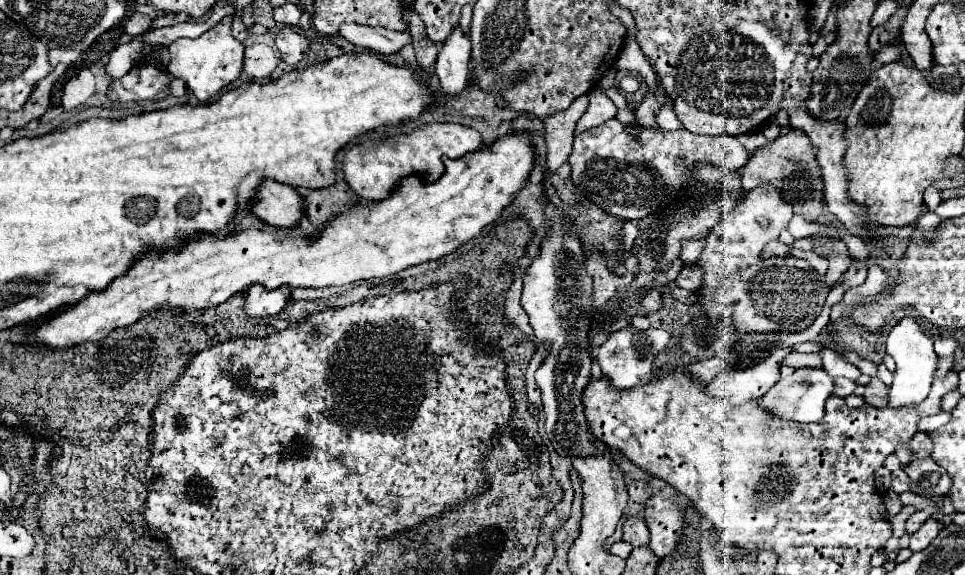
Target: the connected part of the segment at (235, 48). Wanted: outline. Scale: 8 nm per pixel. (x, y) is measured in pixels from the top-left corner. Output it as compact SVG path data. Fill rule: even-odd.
M225 16L217 26L201 34L199 38L179 38L169 46L169 72L187 82L187 88L197 96L199 102L211 100L221 88L241 76L245 44L231 34L233 16Z

